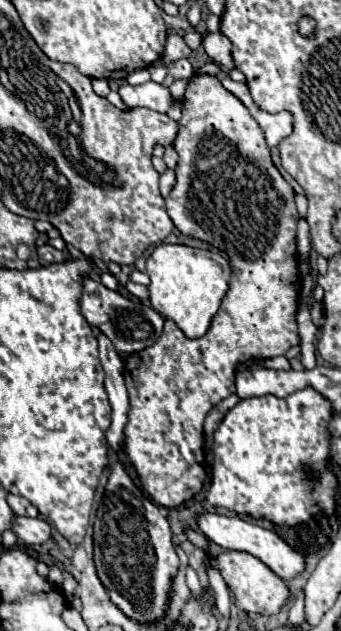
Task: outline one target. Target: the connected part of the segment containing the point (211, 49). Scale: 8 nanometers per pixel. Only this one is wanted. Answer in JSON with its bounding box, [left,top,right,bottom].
[203,33,233,69]

